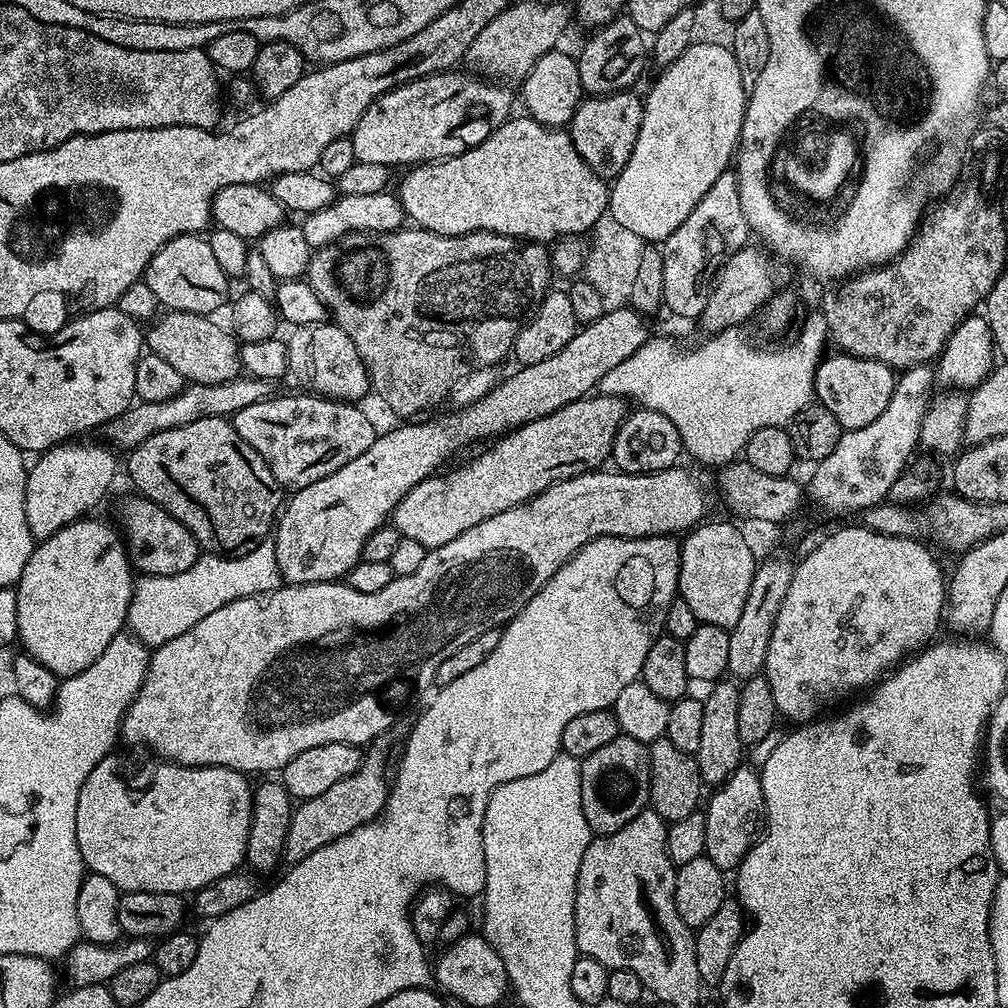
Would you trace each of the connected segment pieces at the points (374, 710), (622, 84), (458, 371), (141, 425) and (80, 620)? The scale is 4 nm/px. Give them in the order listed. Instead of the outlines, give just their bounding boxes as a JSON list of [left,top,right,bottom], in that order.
[[122,466,708,774],[576,14,646,96],[306,226,550,418],[103,374,274,450],[15,518,134,678]]

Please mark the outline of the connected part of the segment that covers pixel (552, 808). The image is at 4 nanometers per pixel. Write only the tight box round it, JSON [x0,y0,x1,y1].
[482,754,594,993]

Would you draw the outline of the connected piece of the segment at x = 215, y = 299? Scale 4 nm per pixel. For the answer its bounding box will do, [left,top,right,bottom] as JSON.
[142,234,230,316]

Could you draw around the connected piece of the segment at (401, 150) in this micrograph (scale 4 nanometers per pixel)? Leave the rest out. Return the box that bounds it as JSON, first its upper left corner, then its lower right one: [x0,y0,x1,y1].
[351,71,513,166]

